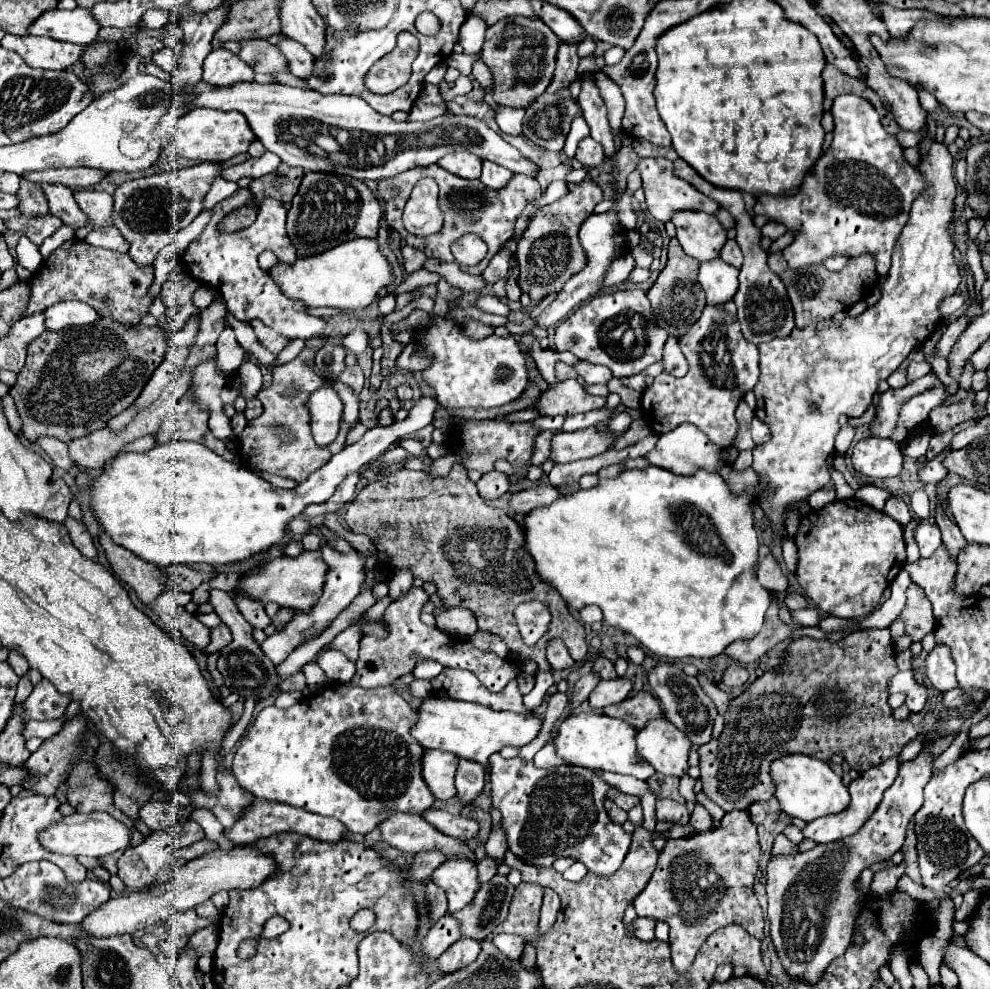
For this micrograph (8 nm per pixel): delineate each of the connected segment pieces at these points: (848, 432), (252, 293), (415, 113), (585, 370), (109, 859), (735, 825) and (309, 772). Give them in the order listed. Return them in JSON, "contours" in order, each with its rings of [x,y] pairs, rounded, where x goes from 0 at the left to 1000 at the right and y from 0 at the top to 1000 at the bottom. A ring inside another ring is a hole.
{"contours":[[[[854,428],[854,430],[849,432],[849,436],[845,438],[845,444],[843,444],[843,454],[845,454],[847,460],[852,460],[852,458],[856,456],[856,452],[858,452],[860,446],[862,446],[862,440],[864,440],[864,432],[858,430],[858,428]]],[[[229,199],[227,203],[219,205],[219,209],[215,211],[215,221],[209,225],[209,230],[205,232],[205,236],[191,246],[187,258],[189,258],[189,272],[191,276],[205,286],[215,288],[227,302],[229,312],[233,314],[233,319],[241,325],[256,325],[262,323],[266,325],[270,331],[274,331],[276,335],[280,335],[282,339],[290,341],[290,343],[312,343],[312,341],[320,341],[330,325],[322,323],[322,321],[314,321],[308,312],[310,308],[306,308],[306,304],[298,304],[290,298],[286,298],[286,294],[282,292],[282,288],[276,284],[276,280],[266,274],[260,266],[260,260],[266,254],[276,254],[280,258],[280,262],[284,266],[292,266],[296,268],[300,258],[298,258],[298,250],[294,248],[290,236],[288,236],[288,219],[290,213],[288,209],[278,203],[278,201],[268,201],[262,209],[262,217],[260,223],[239,236],[231,236],[225,238],[219,234],[219,225],[237,209],[243,209],[247,205],[252,205],[254,199]]],[[[421,100],[411,120],[413,120],[413,122],[433,122],[433,120],[437,120],[437,118],[441,118],[441,116],[447,116],[451,111],[451,104],[445,104],[445,106],[429,106],[429,104],[425,104],[425,102]]],[[[593,365],[583,367],[583,377],[597,389],[597,387],[615,387],[619,383],[619,377],[615,371],[609,369],[597,369]]],[[[122,858],[120,862],[112,862],[112,865],[108,865],[108,867],[100,867],[100,875],[104,877],[104,879],[108,879],[112,885],[116,885],[118,883],[118,869],[120,869],[120,865],[124,862],[126,858]]],[[[753,820],[734,822],[724,838],[672,852],[658,891],[641,907],[639,915],[645,927],[662,927],[676,935],[678,970],[686,984],[698,978],[712,949],[732,935],[744,933],[761,947],[771,949],[771,925],[761,905],[765,879],[767,848]]],[[[355,691],[340,693],[338,697],[336,697],[336,695],[326,695],[324,701],[310,703],[308,709],[302,709],[302,711],[298,711],[296,715],[282,717],[282,715],[278,715],[278,713],[272,713],[272,715],[268,715],[266,719],[262,719],[260,725],[258,725],[258,729],[256,729],[254,735],[249,737],[249,743],[243,747],[243,753],[241,753],[239,761],[237,761],[233,780],[235,780],[235,784],[239,786],[241,794],[243,794],[247,800],[252,800],[254,804],[262,806],[262,808],[282,810],[282,812],[290,812],[290,814],[296,814],[296,816],[310,818],[310,820],[320,822],[320,824],[338,826],[338,828],[342,828],[353,840],[369,844],[369,842],[375,842],[379,836],[383,836],[387,830],[391,830],[391,826],[395,826],[397,822],[421,822],[421,824],[425,824],[429,818],[435,818],[437,812],[439,812],[439,806],[433,802],[431,792],[427,790],[427,784],[425,784],[425,765],[427,765],[429,757],[419,749],[419,745],[415,745],[415,733],[419,733],[419,729],[421,729],[419,717],[401,701],[401,697],[399,697],[397,693],[379,695],[379,697],[367,697],[367,695],[355,693]]]]}

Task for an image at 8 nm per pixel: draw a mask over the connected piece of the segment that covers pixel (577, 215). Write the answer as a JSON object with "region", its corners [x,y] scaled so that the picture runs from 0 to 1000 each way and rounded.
{"region":[[[591,179],[587,185],[577,185],[575,195],[567,203],[544,211],[534,221],[534,228],[526,244],[522,246],[520,262],[526,272],[524,288],[536,300],[538,306],[544,306],[559,294],[565,296],[569,288],[593,268],[593,258],[585,246],[583,236],[591,219],[597,217],[601,207],[607,203],[609,203],[607,189],[597,179]]]}

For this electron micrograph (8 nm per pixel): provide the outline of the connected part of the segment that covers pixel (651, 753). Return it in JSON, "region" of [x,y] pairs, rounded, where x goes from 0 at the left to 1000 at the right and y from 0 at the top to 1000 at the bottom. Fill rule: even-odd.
{"region":[[[662,727],[658,729],[652,737],[643,739],[643,759],[649,767],[654,767],[666,782],[676,784],[676,786],[690,786],[696,780],[696,759],[698,759],[698,749],[694,749],[694,743],[686,739],[678,729],[672,727]]]}

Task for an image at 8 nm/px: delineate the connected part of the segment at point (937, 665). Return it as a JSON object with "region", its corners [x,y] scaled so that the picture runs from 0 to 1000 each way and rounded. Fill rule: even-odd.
{"region":[[[946,652],[936,662],[934,678],[936,678],[936,687],[940,689],[940,693],[948,701],[955,701],[955,699],[969,693],[967,687],[965,687],[965,670],[961,666],[961,660],[959,660],[957,652]]]}

